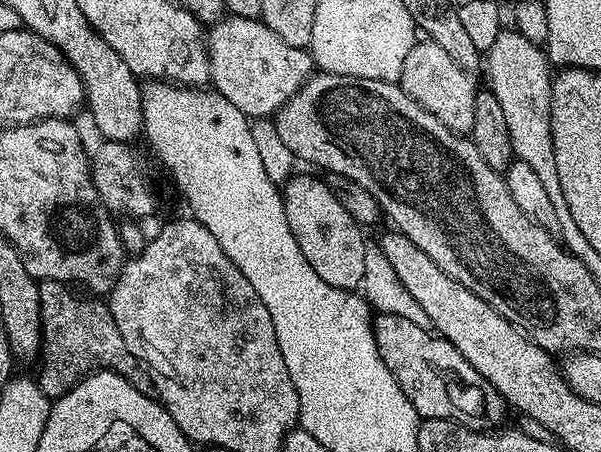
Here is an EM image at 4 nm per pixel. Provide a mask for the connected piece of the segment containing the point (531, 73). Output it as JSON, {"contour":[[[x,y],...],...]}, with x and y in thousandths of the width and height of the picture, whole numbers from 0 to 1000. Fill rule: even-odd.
{"contour":[[[852,60],[835,62],[832,75],[817,95],[810,111],[810,144],[814,135],[814,179],[812,195],[819,197],[824,219],[830,219],[837,254],[844,261],[844,290],[850,299],[850,325],[854,327],[855,350],[882,363],[890,376],[890,387],[897,387],[910,431],[917,440],[917,451],[923,456],[923,478],[930,482],[932,531],[938,535],[953,515],[960,520],[963,500],[957,485],[950,485],[950,458],[943,458],[943,440],[937,440],[937,412],[930,405],[930,378],[923,372],[923,334],[920,332],[920,310],[917,308],[917,192],[920,170],[917,137],[908,111],[902,102],[884,95],[884,86],[874,86],[870,77]]]}

